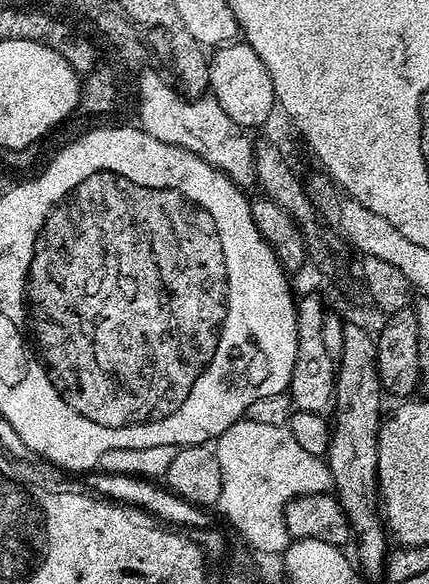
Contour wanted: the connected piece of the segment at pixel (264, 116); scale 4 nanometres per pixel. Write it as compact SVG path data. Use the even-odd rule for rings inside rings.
M237 39L219 46L215 53L208 67L210 89L222 111L226 111L232 122L245 131L252 131L251 129L266 124L272 117L272 108L275 110L278 102L270 71L266 71L266 63L258 59L258 51L254 51L254 47L250 47L243 40Z

